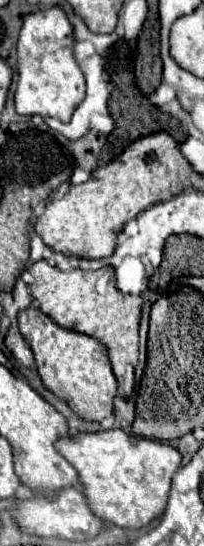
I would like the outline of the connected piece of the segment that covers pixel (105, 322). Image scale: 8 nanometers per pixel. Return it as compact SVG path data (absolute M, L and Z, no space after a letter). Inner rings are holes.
M37 261L27 269L33 275L31 293L39 301L39 309L51 317L57 325L95 337L109 351L109 361L119 383L125 383L127 367L137 365L139 345L139 319L141 319L141 297L125 295L115 287L113 267L101 267L97 271L59 271L47 261Z

